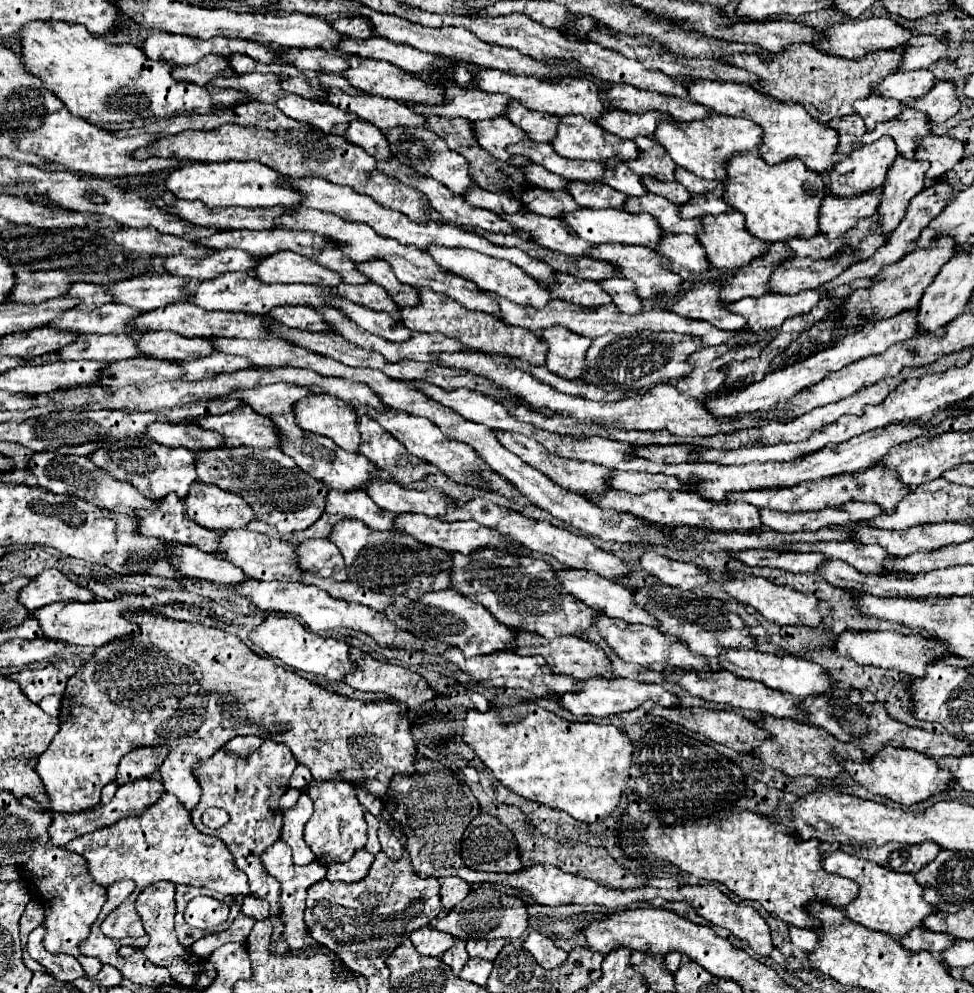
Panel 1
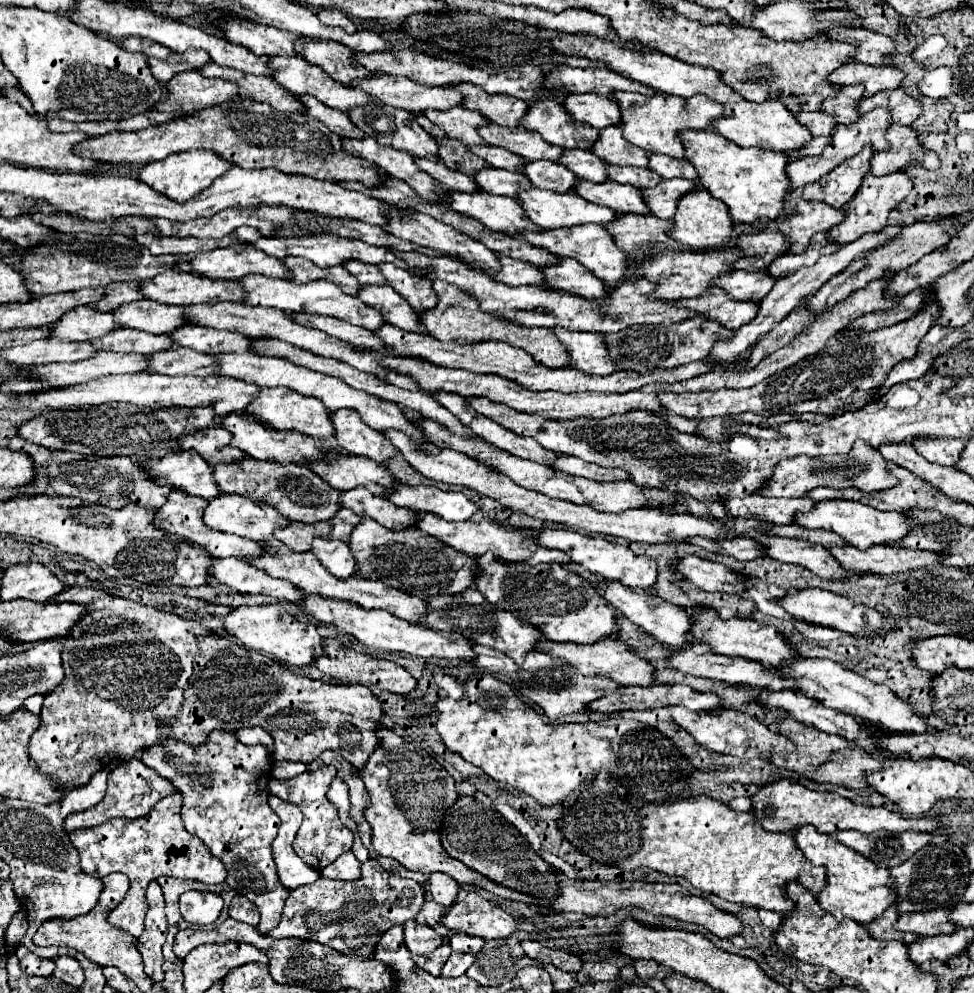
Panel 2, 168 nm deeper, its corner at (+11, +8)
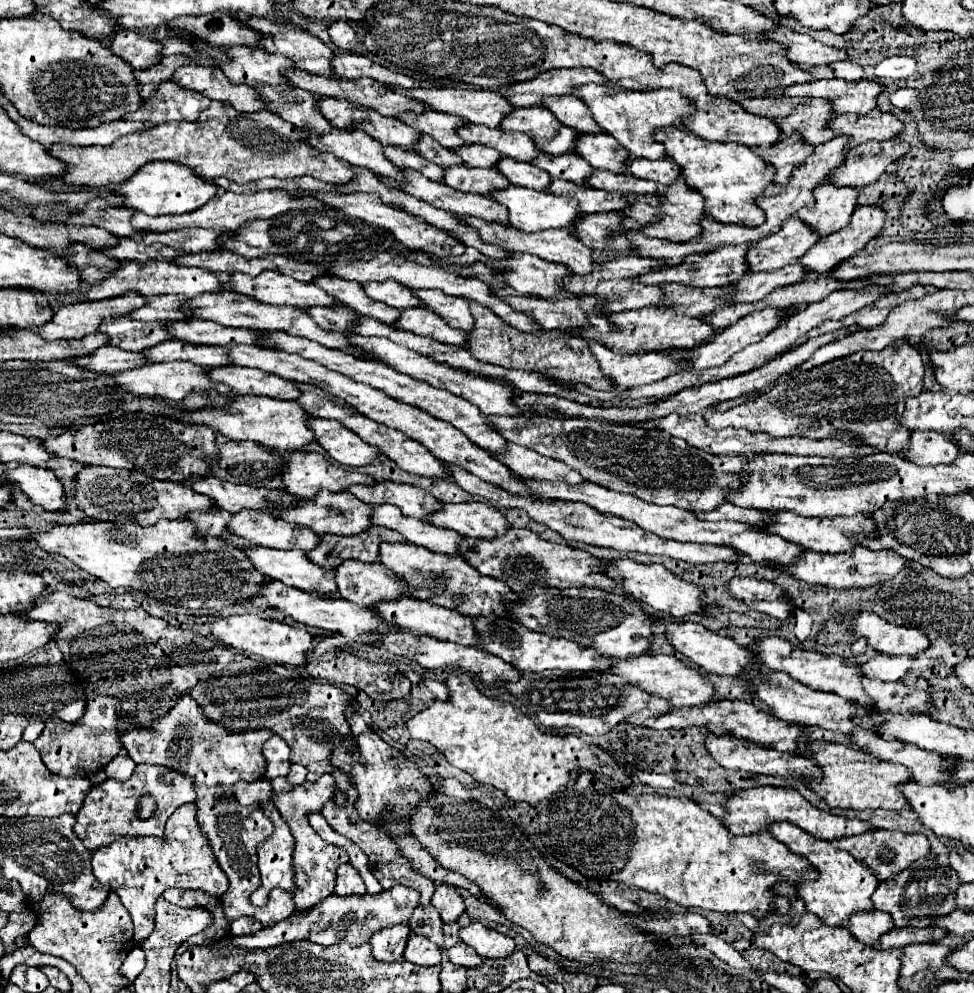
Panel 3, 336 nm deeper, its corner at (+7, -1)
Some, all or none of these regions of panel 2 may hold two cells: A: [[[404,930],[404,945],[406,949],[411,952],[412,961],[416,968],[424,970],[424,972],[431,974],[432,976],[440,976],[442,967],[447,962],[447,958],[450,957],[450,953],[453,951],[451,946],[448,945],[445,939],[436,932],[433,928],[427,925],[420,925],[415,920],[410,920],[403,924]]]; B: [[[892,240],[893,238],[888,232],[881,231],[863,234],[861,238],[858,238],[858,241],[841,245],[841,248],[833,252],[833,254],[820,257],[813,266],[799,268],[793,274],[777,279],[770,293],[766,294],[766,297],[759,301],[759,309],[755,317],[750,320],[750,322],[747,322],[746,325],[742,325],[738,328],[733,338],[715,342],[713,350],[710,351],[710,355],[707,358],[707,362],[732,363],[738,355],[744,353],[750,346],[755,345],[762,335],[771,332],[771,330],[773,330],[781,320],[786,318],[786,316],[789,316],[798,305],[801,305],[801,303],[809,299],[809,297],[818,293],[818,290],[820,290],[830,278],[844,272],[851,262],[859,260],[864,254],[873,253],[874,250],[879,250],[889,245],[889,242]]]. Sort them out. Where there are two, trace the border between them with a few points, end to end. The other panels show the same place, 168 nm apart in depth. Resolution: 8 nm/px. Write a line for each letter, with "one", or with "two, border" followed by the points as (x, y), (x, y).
A: two, border (445, 941), (436, 949), (431, 949), (427, 953), (411, 955)
B: one

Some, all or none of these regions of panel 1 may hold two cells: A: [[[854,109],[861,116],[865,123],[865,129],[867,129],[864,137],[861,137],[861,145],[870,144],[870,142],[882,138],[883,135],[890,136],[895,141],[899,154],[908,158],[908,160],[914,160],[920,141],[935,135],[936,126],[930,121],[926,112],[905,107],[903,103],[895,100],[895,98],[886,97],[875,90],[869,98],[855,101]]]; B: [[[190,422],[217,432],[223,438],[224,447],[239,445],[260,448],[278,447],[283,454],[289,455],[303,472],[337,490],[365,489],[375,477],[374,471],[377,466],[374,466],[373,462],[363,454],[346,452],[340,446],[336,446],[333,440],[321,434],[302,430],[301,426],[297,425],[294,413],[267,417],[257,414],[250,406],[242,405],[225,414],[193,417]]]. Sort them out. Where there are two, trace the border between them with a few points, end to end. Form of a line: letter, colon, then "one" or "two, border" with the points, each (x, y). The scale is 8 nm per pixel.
A: two, border (905, 107), (898, 117), (880, 122), (867, 132)
B: two, border (270, 417), (276, 431), (278, 446)

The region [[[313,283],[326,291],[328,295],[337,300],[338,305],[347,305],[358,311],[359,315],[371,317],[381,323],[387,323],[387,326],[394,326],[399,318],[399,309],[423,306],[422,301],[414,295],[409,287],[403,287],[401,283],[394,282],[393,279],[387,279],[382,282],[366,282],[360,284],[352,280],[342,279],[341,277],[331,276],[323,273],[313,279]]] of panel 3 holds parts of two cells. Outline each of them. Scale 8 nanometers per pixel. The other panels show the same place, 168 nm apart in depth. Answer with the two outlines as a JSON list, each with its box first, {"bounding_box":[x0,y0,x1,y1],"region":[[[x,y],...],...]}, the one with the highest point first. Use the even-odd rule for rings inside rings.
[{"bounding_box":[313,273,399,326],"region":[[[323,273],[313,279],[313,283],[326,291],[328,295],[337,300],[338,305],[347,305],[358,311],[359,315],[371,317],[381,323],[387,323],[387,326],[394,326],[399,318],[399,310],[390,307],[389,304],[371,299],[366,295],[362,284],[342,279],[341,277],[331,276]]]},{"bounding_box":[362,279,423,309],"region":[[[387,279],[382,282],[366,282],[362,284],[366,295],[382,303],[389,304],[395,309],[407,309],[423,306],[422,301],[414,295],[409,287],[403,287],[401,283]]]}]

